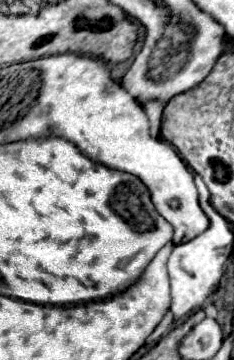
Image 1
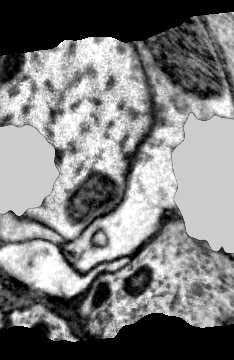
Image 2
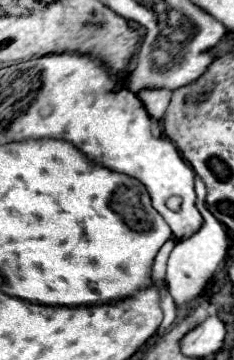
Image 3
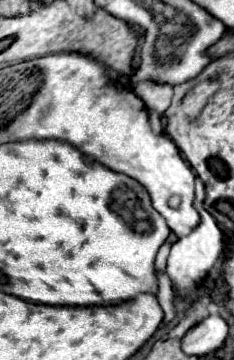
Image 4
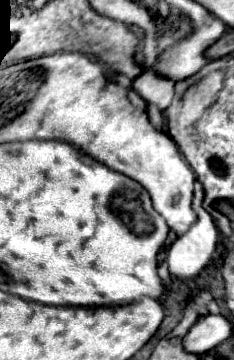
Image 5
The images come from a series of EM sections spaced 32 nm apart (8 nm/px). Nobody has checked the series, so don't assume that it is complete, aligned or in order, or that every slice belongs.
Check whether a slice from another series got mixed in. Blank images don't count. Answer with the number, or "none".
none

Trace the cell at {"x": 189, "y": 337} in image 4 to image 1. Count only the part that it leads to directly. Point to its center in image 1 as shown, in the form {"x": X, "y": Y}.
{"x": 201, "y": 344}

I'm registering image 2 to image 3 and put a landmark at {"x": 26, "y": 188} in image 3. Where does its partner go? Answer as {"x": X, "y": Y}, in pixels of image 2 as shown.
{"x": 100, "y": 90}

